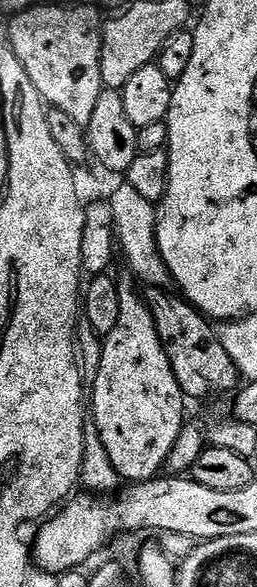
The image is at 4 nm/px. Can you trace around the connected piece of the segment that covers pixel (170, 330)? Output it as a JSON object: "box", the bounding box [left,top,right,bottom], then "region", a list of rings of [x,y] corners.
{"box":[144,287,239,400],"region":[[[150,287],[148,291],[144,293],[144,300],[149,305],[155,329],[162,340],[163,350],[170,359],[171,369],[175,372],[182,394],[186,398],[194,396],[201,400],[212,392],[232,393],[238,387],[239,373],[235,362],[231,362],[231,357],[227,355],[227,350],[223,350],[223,346],[217,341],[216,327],[176,291],[173,293],[165,288],[154,287]]]}

